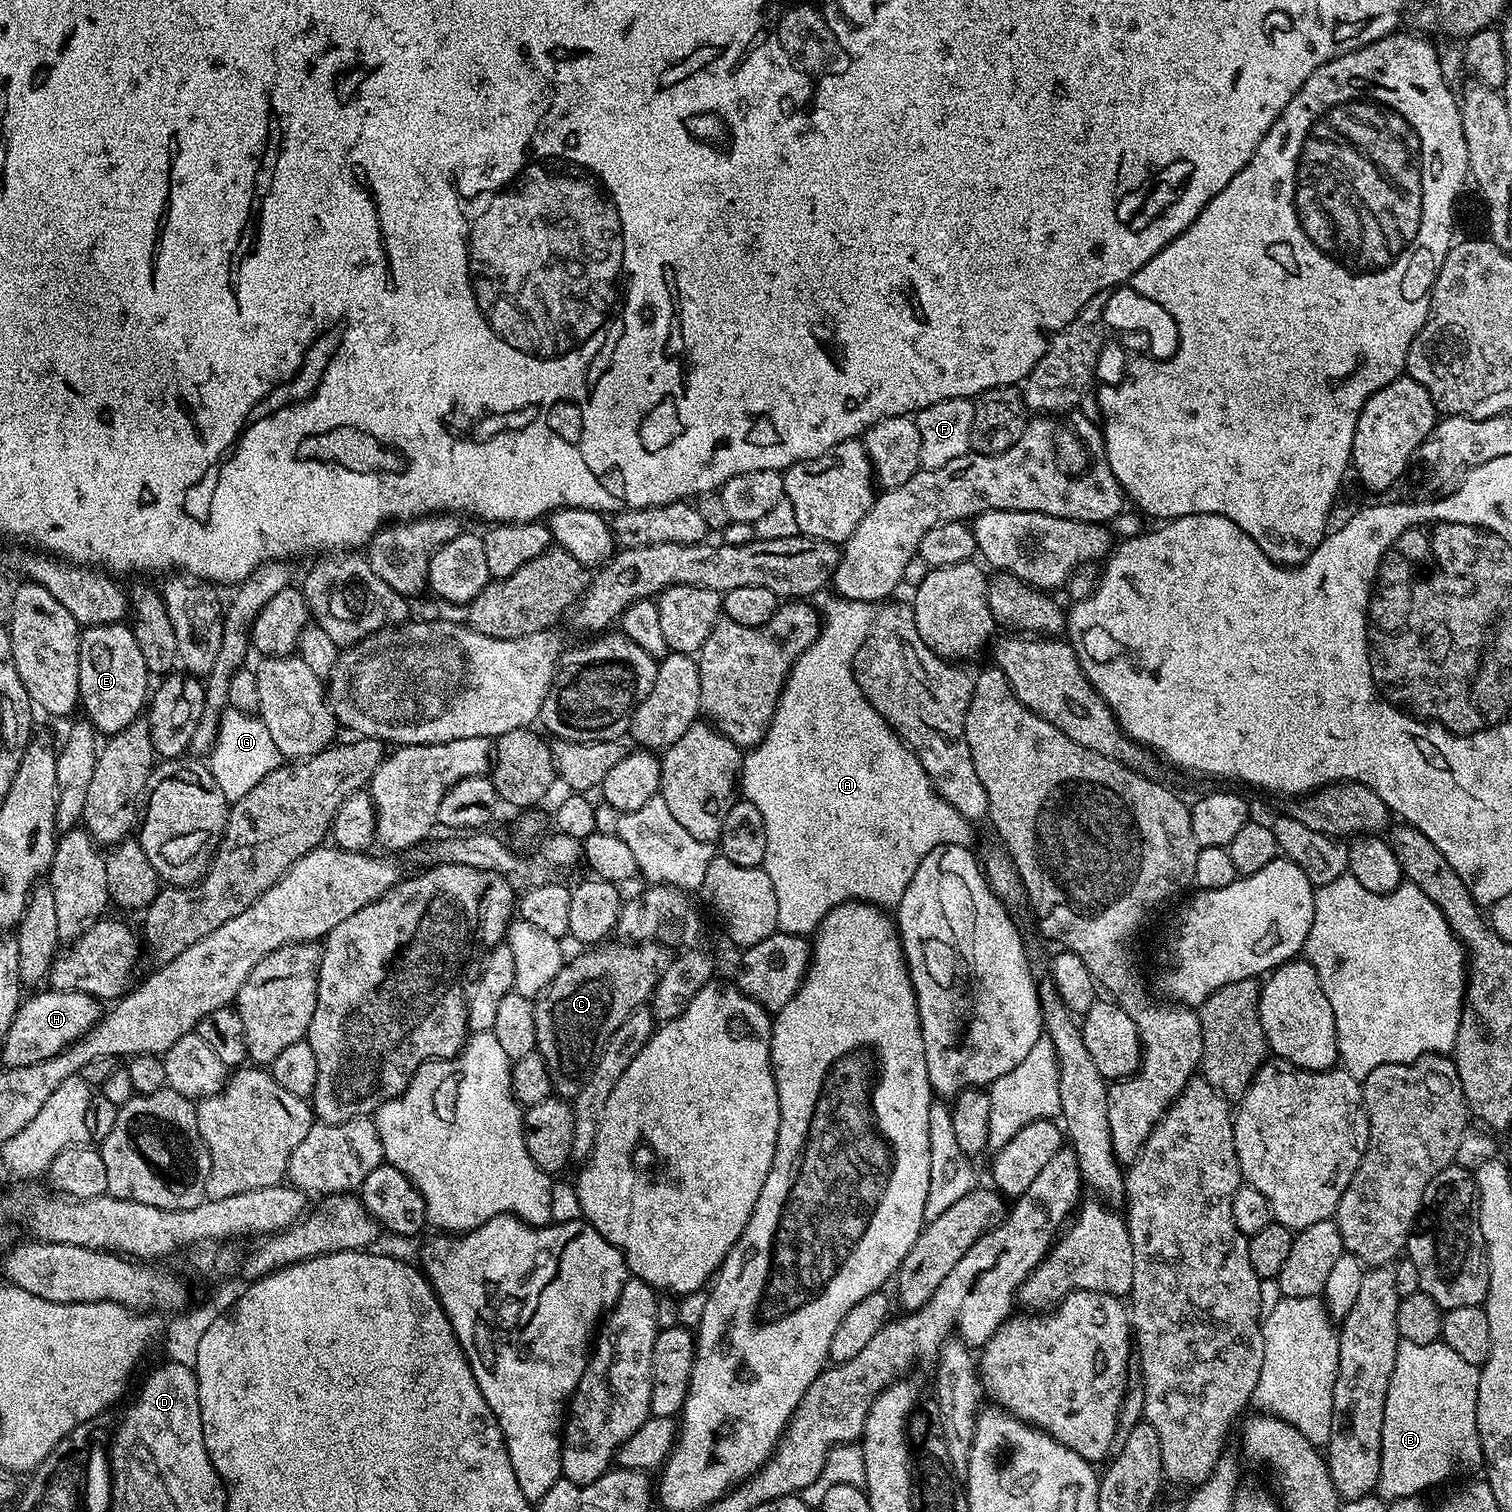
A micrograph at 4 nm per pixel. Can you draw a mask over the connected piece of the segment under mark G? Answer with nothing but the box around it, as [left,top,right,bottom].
[208,707,283,804]

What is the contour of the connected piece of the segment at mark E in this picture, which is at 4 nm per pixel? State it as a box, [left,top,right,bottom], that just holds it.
[78,623,150,734]

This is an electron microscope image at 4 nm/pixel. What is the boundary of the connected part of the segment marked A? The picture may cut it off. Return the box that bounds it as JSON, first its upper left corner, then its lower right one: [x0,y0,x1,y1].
[739,594,973,937]

